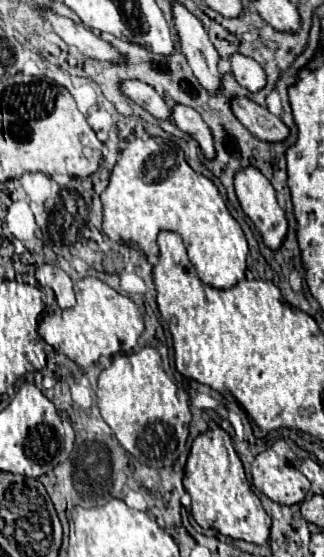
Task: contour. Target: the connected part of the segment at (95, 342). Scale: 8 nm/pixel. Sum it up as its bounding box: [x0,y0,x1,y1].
[40,278,144,368]

